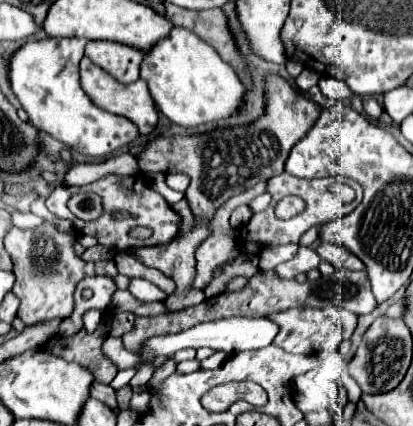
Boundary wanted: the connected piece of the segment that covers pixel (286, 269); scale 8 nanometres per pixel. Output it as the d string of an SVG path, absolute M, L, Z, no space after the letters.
M300 244L296 256L294 256L292 260L276 266L276 272L278 272L278 276L282 276L282 278L294 278L294 276L300 274L300 272L308 272L308 270L312 270L312 268L318 268L320 260L322 260L322 258L318 256L316 248Z

